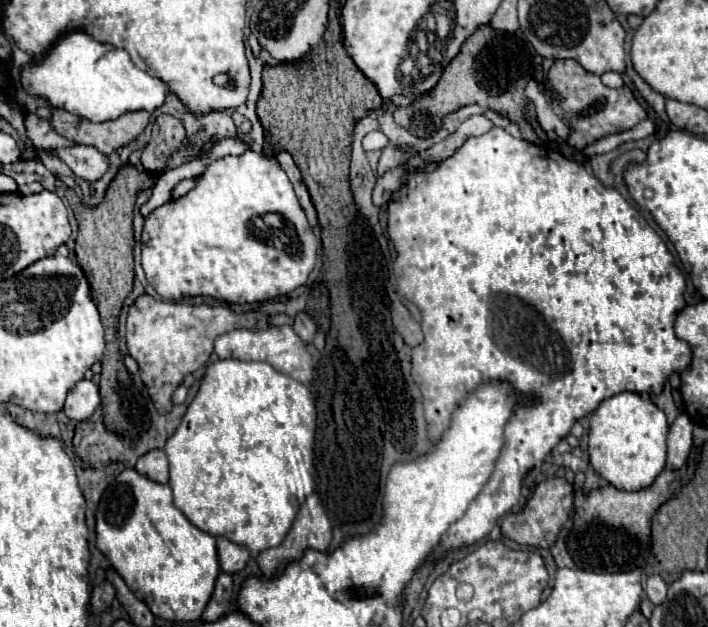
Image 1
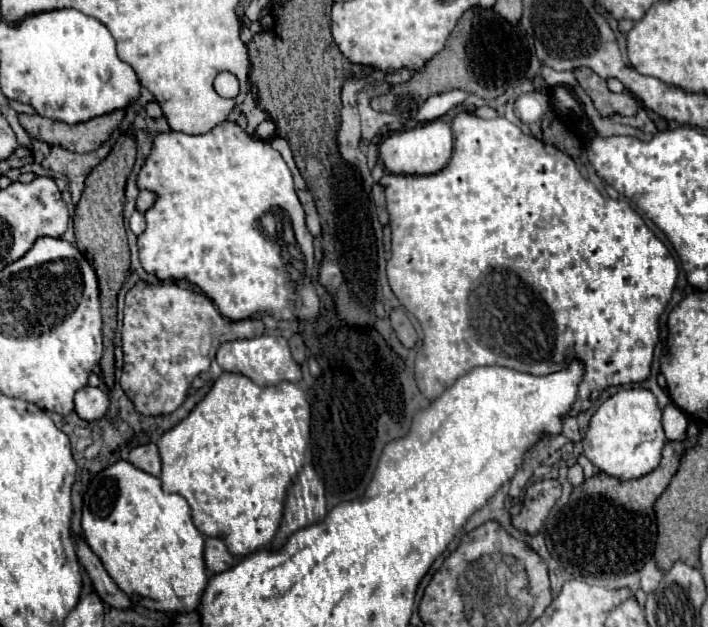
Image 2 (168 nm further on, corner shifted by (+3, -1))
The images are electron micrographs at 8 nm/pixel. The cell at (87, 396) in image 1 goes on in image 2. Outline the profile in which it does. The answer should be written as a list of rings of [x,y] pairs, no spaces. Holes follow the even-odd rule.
[[[85,386],[75,394],[75,414],[81,420],[93,422],[101,418],[109,408],[109,398],[101,388]]]

